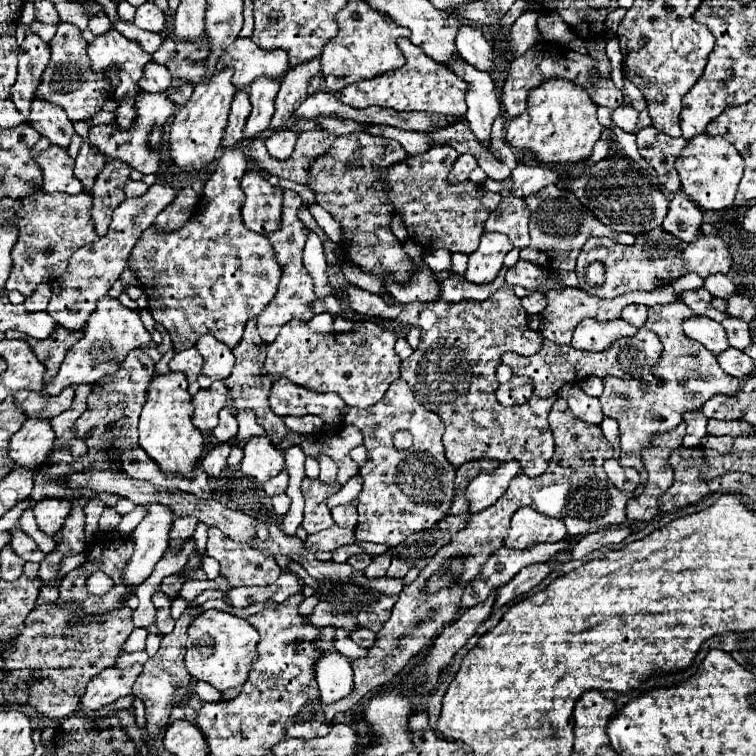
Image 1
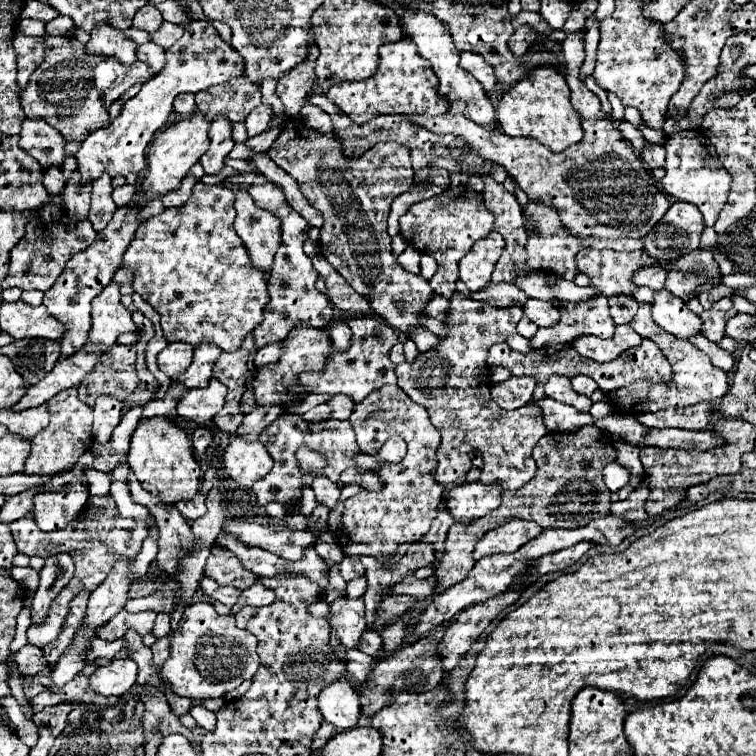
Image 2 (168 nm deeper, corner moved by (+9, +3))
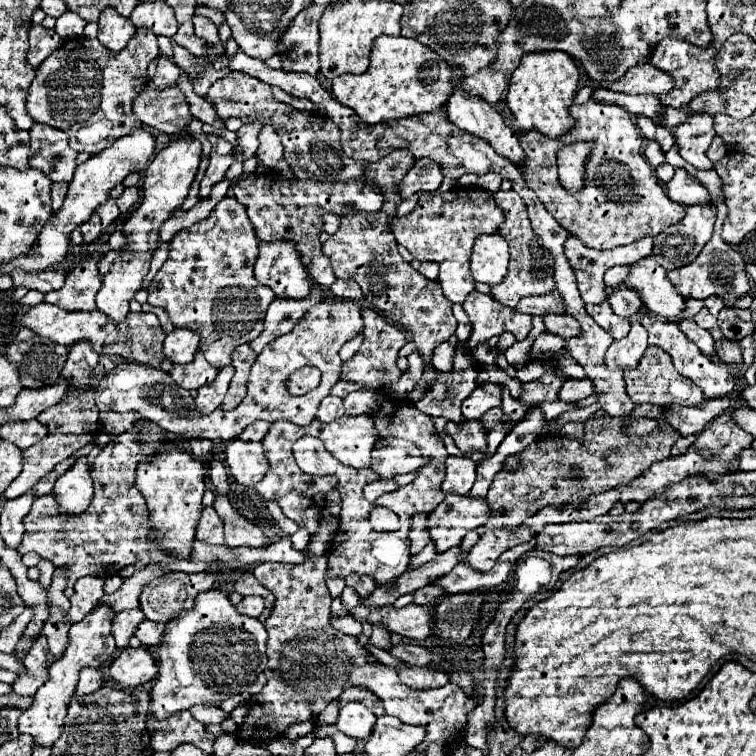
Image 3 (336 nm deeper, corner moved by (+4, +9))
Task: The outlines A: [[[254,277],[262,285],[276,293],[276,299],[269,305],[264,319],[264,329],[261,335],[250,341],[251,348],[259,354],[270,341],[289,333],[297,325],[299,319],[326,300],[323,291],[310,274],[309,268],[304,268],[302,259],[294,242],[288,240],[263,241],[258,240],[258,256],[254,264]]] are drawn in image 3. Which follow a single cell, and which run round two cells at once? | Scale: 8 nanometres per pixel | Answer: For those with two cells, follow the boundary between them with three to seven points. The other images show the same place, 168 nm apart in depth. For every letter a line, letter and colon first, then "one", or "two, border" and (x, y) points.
A: two, border (306, 268), (305, 273), (309, 289), (305, 296), (300, 298), (289, 296), (276, 297)

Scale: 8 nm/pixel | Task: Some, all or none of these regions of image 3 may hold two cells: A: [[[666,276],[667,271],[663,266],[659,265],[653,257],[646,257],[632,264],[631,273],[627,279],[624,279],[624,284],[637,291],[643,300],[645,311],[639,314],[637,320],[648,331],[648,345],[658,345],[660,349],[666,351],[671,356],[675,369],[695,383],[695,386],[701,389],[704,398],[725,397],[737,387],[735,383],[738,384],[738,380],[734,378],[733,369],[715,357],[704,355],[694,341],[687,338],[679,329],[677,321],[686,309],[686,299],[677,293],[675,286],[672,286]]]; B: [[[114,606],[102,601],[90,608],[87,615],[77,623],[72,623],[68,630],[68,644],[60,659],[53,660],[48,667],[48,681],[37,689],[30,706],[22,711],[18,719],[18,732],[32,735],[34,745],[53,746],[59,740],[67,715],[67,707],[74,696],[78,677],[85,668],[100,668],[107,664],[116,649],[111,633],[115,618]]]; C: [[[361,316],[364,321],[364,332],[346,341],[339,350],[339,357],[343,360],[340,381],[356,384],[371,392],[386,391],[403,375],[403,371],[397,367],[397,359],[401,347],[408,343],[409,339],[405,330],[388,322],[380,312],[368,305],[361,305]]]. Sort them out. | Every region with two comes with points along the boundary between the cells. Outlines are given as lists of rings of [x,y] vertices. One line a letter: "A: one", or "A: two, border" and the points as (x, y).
A: two, border (645, 311), (650, 311), (664, 319), (676, 321)
B: one
C: two, border (364, 332), (358, 349), (343, 362)

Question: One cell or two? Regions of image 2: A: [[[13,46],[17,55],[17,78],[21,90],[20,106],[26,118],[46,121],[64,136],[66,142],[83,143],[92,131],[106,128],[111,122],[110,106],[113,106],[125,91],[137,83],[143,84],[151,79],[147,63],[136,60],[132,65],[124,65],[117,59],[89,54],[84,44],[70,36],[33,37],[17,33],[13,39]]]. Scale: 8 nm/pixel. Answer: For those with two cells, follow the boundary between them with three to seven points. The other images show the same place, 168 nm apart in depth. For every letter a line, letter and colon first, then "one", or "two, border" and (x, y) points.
A: two, border (45, 37), (43, 60), (31, 73), (23, 90)

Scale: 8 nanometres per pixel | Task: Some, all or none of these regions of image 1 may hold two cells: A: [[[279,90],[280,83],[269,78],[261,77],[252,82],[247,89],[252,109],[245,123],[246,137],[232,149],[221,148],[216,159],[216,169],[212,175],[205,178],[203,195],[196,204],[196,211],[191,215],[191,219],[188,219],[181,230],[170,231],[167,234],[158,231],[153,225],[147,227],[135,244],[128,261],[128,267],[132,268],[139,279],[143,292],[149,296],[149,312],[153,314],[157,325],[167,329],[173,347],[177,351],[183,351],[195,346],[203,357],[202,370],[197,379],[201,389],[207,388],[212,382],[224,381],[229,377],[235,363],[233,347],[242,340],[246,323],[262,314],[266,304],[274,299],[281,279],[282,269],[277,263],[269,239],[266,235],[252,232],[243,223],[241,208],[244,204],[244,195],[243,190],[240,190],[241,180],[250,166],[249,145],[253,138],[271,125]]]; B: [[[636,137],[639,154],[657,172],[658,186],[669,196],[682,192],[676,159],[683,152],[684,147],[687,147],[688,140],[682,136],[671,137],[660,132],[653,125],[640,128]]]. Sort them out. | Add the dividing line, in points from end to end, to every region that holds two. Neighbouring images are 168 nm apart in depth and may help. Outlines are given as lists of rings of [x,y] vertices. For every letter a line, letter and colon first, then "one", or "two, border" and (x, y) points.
A: two, border (195, 345), (196, 340), (203, 333), (209, 333), (231, 349)
B: one

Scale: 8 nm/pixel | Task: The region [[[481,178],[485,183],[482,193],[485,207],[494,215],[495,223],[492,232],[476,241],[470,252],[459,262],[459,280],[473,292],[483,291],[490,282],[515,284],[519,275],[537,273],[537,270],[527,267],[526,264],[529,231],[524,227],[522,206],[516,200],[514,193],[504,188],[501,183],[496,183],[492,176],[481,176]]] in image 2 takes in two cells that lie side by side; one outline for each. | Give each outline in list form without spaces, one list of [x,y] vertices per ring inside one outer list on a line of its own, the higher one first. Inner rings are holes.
[[[481,176],[481,178],[485,183],[484,191],[482,193],[485,207],[490,211],[490,213],[492,213],[492,215],[494,215],[495,218],[493,231],[497,231],[505,239],[504,249],[492,274],[492,282],[494,282],[494,284],[503,282],[515,284],[519,275],[537,273],[537,270],[527,267],[526,264],[526,245],[529,231],[524,227],[523,209],[522,206],[520,206],[520,203],[518,203],[518,200],[516,200],[514,193],[504,188],[501,183],[496,183],[492,176]]]
[[[497,231],[474,243],[470,252],[459,262],[459,280],[470,291],[483,291],[492,282],[492,274],[505,246]]]

